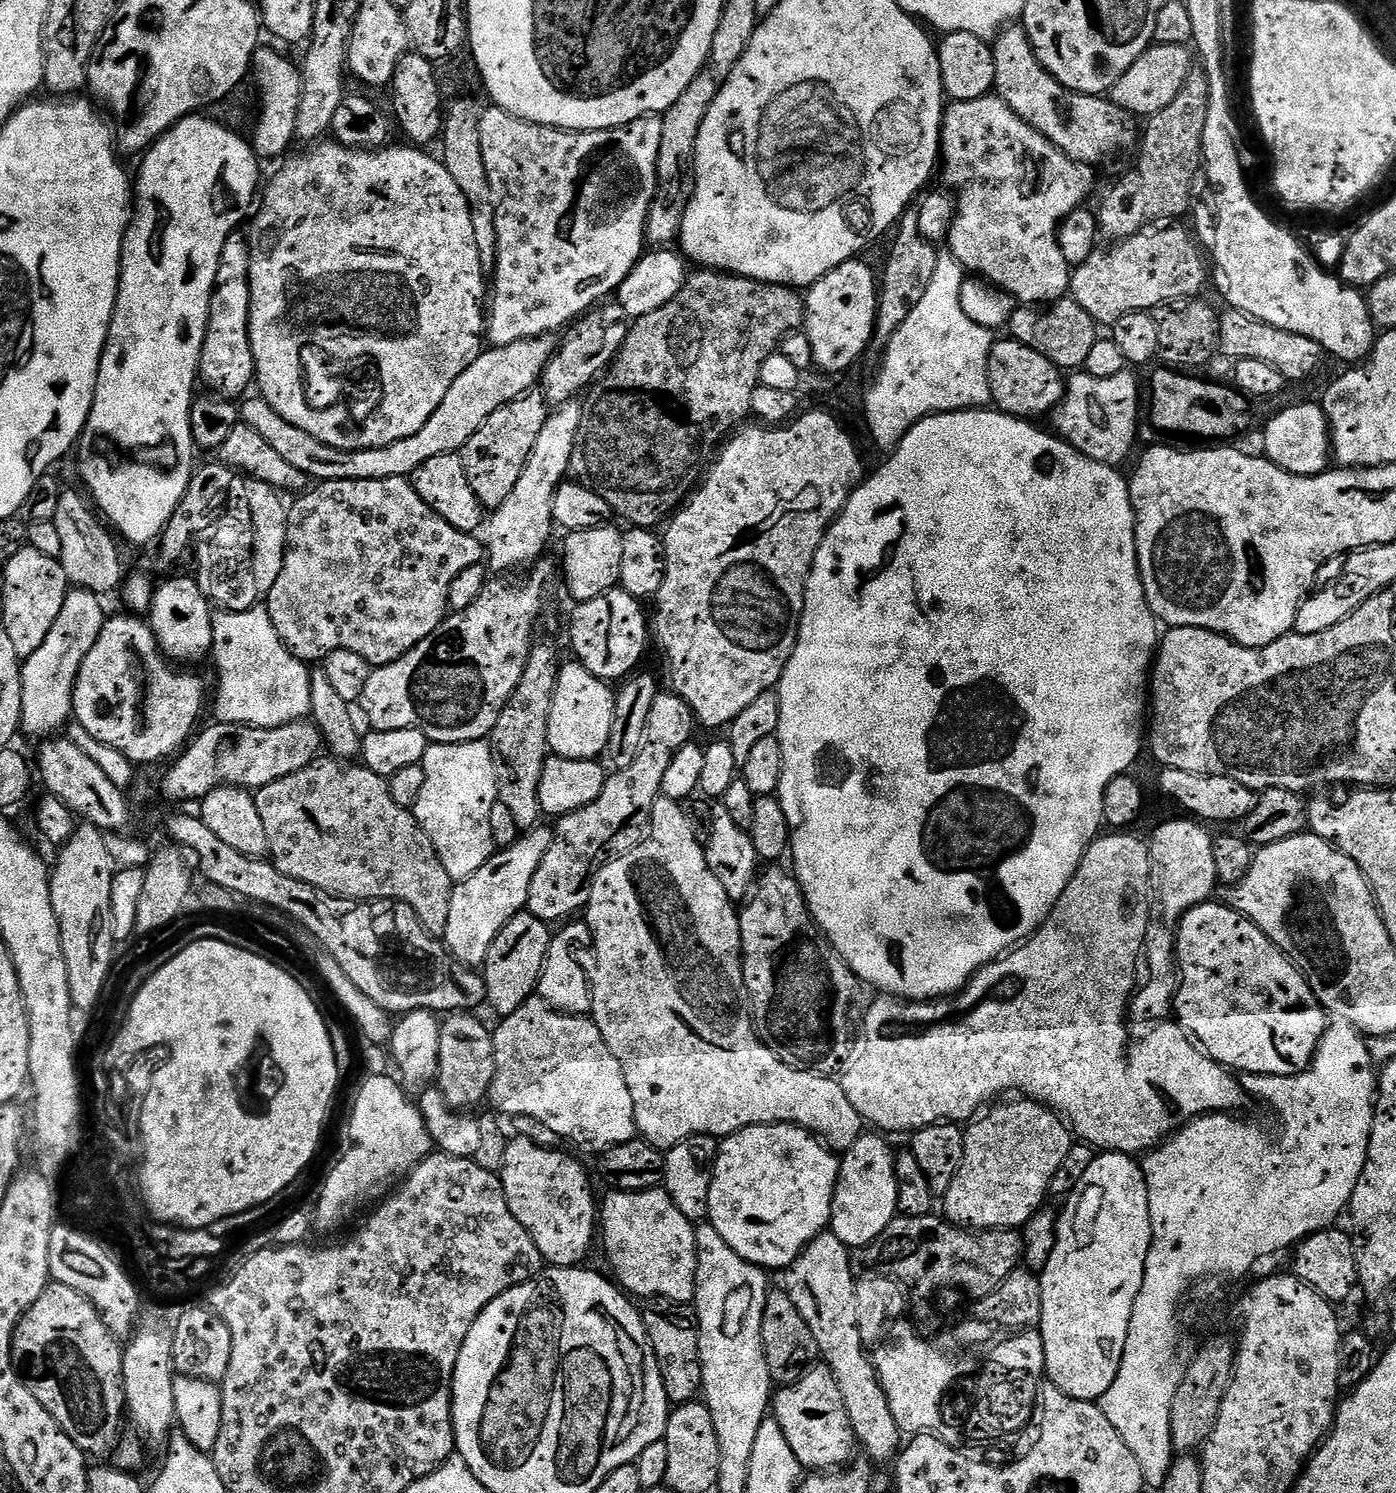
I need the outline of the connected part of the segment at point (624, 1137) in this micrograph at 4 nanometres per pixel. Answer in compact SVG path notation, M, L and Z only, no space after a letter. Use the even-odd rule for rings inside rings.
M533 998L527 1000L522 1006L518 1006L518 1010L514 1010L514 1014L503 1017L499 1023L500 1025L494 1028L492 1037L494 1050L496 1051L496 1069L494 1070L492 1091L490 1093L490 1104L497 1108L493 1108L497 1113L503 1114L508 1118L526 1115L528 1118L537 1119L543 1125L550 1126L550 1130L554 1130L554 1134L558 1134L561 1141L568 1143L569 1140L570 1143L577 1144L584 1152L603 1154L609 1148L637 1139L634 1098L630 1098L630 1086L626 1086L626 1074L622 1074L622 1066L618 1062L618 1058L614 1058L610 1046L602 1038L598 1026L591 1018L588 1016L567 1016L564 1012L555 1012L553 1008L548 1007L547 1002L544 1000Z

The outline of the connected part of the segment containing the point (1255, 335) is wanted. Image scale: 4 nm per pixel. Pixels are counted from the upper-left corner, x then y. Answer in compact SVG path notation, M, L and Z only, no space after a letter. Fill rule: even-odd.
M1228 310L1220 316L1220 347L1221 353L1232 356L1233 361L1258 358L1258 362L1266 362L1274 366L1284 375L1285 381L1304 380L1312 376L1326 359L1324 349L1310 338L1302 338L1302 334L1294 334L1290 330L1282 330L1278 326L1270 326L1261 320L1247 316L1245 312Z

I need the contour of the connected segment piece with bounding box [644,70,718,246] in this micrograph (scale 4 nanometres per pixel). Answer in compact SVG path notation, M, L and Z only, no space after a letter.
M705 70L699 72L694 78L694 82L690 82L690 86L686 86L686 90L682 93L682 98L678 98L678 102L674 102L674 106L670 106L668 112L662 116L662 138L658 146L658 174L656 175L656 193L652 199L650 206L650 214L646 218L646 230L644 231L644 239L652 246L668 246L668 244L677 239L682 226L682 218L686 214L686 206L688 199L692 196L693 181L690 177L694 172L696 162L696 143L698 142L698 130L702 130L702 122L706 118L706 114L710 110L710 106L716 97L716 89L718 82L713 78L712 73Z

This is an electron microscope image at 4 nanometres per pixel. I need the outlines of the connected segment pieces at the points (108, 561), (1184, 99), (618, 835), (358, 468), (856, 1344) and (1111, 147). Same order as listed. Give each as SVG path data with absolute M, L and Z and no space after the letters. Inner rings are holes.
M64 490L58 498L58 514L54 523L58 526L58 535L62 542L62 554L58 558L60 565L69 585L97 594L112 591L115 593L126 576L126 568L120 565L120 552L116 549L117 537L109 531L105 521L94 511L93 505L81 496Z
M1193 70L1186 78L1182 90L1174 97L1174 102L1158 114L1154 114L1145 124L1144 141L1140 144L1140 157L1136 169L1128 172L1108 193L1098 207L1098 232L1108 242L1119 242L1138 234L1143 228L1157 222L1176 222L1179 216L1188 216L1194 203L1192 187L1196 184L1196 172L1202 168L1202 130L1206 130L1206 110L1210 106L1210 86L1203 70Z
M671 690L657 691L654 706L650 706L650 718L646 722L644 745L638 758L634 758L630 766L616 768L613 776L611 773L605 779L602 794L598 794L598 798L594 798L590 806L582 806L582 810L574 810L555 821L550 850L546 850L546 858L542 858L542 866L534 870L534 878L530 882L526 910L531 916L545 922L553 922L552 920L564 922L575 917L572 915L579 908L580 911L587 909L596 875L617 856L624 855L644 839L652 822L654 802L662 795L662 778L666 774L666 769L670 767L670 762L674 762L674 754L678 754L678 750L682 750L682 746L686 746L693 739L692 727L697 727L697 724L698 721L692 715L690 706L681 696L677 696Z
M551 335L535 336L529 340L512 342L510 346L501 348L489 347L481 351L480 357L462 374L458 374L458 382L450 386L450 394L430 414L430 422L418 430L410 438L402 438L391 442L381 443L381 448L335 448L326 446L326 442L318 442L318 438L306 434L306 430L298 430L298 426L292 426L266 402L263 396L252 394L239 405L240 419L250 430L258 430L258 434L271 448L290 466L302 470L313 481L326 480L381 480L382 478L394 478L395 476L411 477L422 462L430 462L430 458L438 458L442 454L456 454L460 449L474 438L474 434L502 406L514 402L523 396L525 392L533 391L541 383L544 368L552 358L554 340Z
M825 1230L806 1245L802 1254L794 1258L792 1265L783 1269L782 1287L786 1294L790 1294L794 1306L798 1306L798 1314L806 1318L806 1326L810 1326L814 1334L814 1342L818 1342L820 1360L834 1374L834 1382L838 1382L838 1390L842 1394L842 1403L846 1405L846 1414L850 1418L857 1445L873 1465L879 1466L887 1460L888 1463L895 1461L902 1447L902 1433L894 1422L894 1414L890 1414L890 1402L886 1398L884 1387L880 1385L880 1375L876 1372L875 1363L870 1359L869 1349L862 1342L862 1334L858 1330L858 1276L857 1273L852 1273L852 1260L854 1264L854 1256L849 1248L830 1230Z
M1005 26L992 44L994 54L994 92L1022 122L1034 126L1058 150L1081 166L1100 164L1120 152L1132 140L1129 113L1104 96L1071 92L1040 65L1023 26Z

